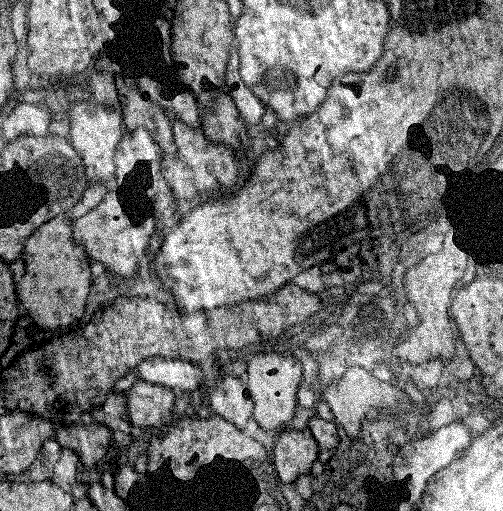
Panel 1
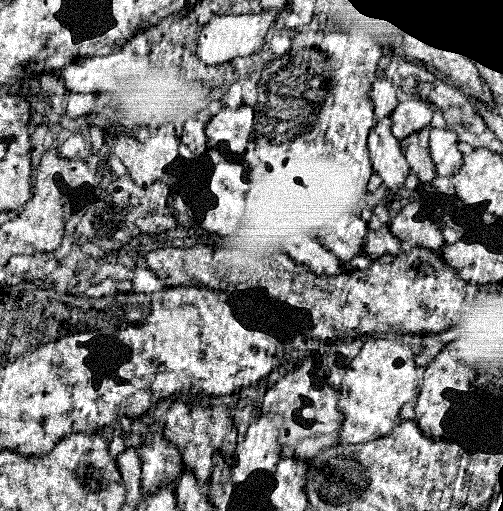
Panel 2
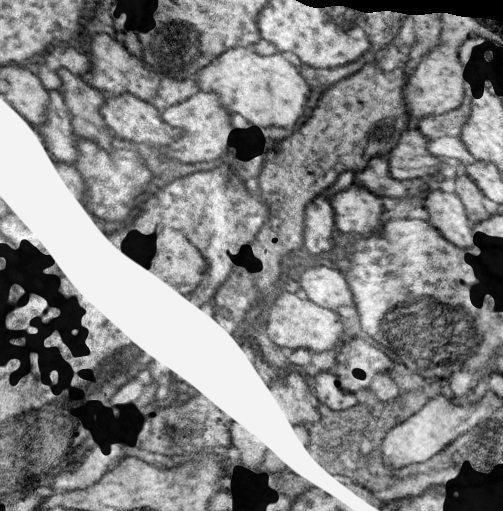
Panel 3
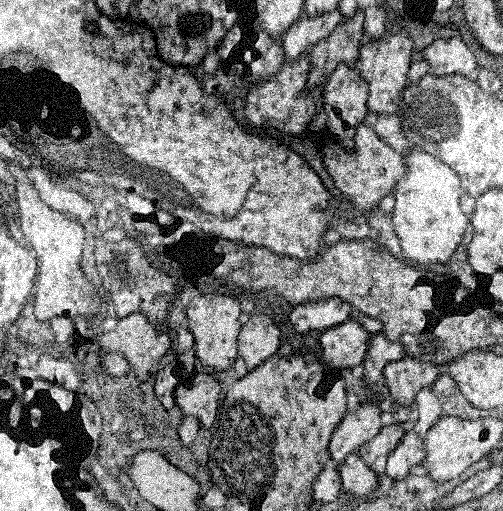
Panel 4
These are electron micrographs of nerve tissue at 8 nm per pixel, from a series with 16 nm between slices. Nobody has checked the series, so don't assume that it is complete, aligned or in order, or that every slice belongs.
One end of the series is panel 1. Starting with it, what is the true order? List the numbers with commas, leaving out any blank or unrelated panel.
1, 2, 4, 3

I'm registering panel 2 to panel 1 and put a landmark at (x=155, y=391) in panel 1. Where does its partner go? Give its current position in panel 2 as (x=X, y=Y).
(x=331, y=243)

